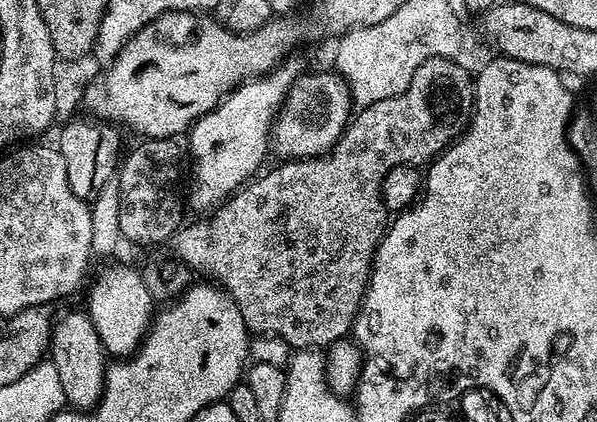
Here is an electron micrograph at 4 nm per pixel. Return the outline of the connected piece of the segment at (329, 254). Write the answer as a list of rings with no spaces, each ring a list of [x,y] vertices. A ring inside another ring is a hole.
[[[456,58],[423,61],[423,65],[419,65],[419,69],[415,69],[415,77],[411,77],[411,85],[407,85],[407,89],[403,89],[403,93],[399,93],[395,97],[387,97],[387,101],[375,101],[375,105],[360,108],[350,118],[349,124],[345,126],[345,132],[339,137],[337,144],[325,154],[319,155],[315,159],[290,159],[278,162],[278,167],[271,168],[269,172],[266,170],[264,173],[258,174],[256,178],[246,183],[241,190],[233,192],[224,203],[214,210],[217,211],[214,215],[209,215],[206,219],[199,220],[198,223],[186,222],[171,239],[171,245],[177,250],[178,257],[176,258],[198,276],[212,277],[216,280],[223,290],[229,294],[229,298],[235,301],[235,305],[245,322],[245,327],[254,336],[274,335],[282,339],[290,349],[325,349],[330,344],[346,338],[352,332],[353,322],[357,319],[357,311],[361,308],[377,247],[385,235],[386,227],[391,222],[391,212],[385,207],[385,202],[381,196],[383,177],[391,169],[395,169],[395,165],[403,165],[404,163],[410,165],[428,164],[436,159],[469,125],[469,117],[473,113],[474,80],[457,62]]]

